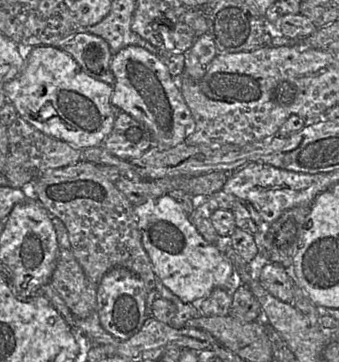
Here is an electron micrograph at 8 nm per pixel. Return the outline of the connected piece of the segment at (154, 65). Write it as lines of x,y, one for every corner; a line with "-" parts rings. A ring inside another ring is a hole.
127,46
112,56
110,69
115,77
111,104
143,123
151,132
154,145
175,147
185,142
194,127
194,119
187,106
177,78
173,78
168,67
155,55
139,46

